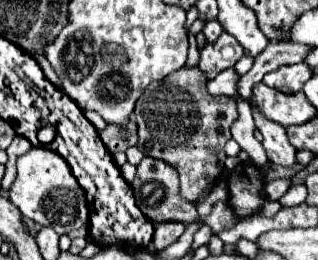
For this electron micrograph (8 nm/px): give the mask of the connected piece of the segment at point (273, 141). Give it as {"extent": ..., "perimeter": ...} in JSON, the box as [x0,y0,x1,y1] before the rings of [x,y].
{"extent":[252,108,296,166],"perimeter":[[[252,108],[252,116],[254,116],[254,124],[256,128],[262,132],[264,140],[262,146],[266,150],[266,156],[270,160],[270,164],[280,164],[280,166],[296,166],[296,148],[288,142],[286,138],[286,128],[280,126],[278,122],[268,120],[260,110]]]}

